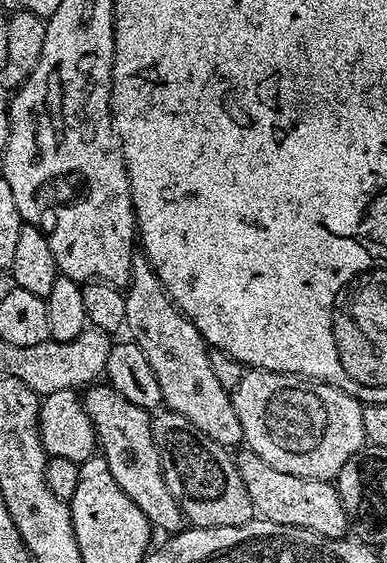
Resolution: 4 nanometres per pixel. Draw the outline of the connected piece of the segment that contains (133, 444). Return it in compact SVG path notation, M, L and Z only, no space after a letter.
M91 385L82 392L83 407L91 423L95 426L95 438L98 450L107 463L109 473L113 473L113 481L121 485L121 493L145 513L152 528L159 527L166 533L178 533L184 530L183 511L177 505L173 493L169 493L169 485L165 485L163 470L159 464L159 454L153 445L151 432L152 412L146 407L133 405L133 401L125 401L121 393L117 393L110 385Z

